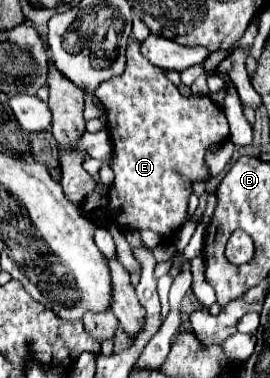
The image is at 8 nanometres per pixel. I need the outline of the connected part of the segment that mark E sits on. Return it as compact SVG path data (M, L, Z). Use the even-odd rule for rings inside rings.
M131 35L127 45L127 63L125 71L109 81L103 81L95 97L103 103L107 115L107 129L113 137L115 153L111 161L111 169L115 173L115 181L109 189L109 209L119 225L129 229L151 229L161 235L163 241L169 241L181 225L187 221L187 199L191 195L193 181L209 181L209 169L203 161L205 151L213 145L219 145L229 139L229 123L223 109L213 103L207 95L191 95L183 97L179 89L165 77L163 69L157 65L149 65L145 57L141 57L139 41Z

